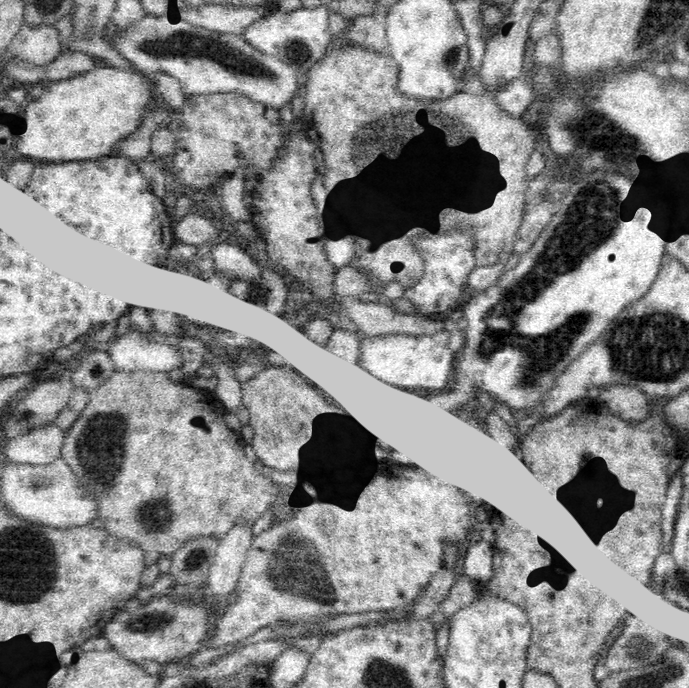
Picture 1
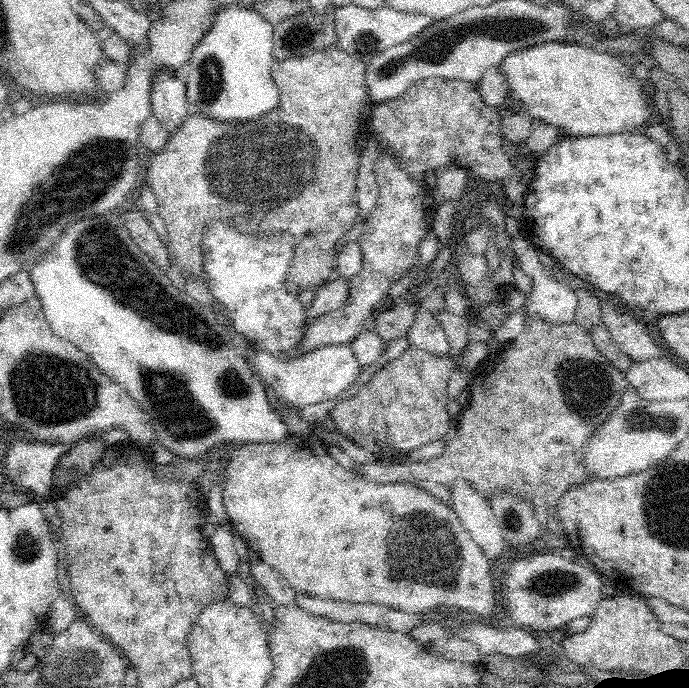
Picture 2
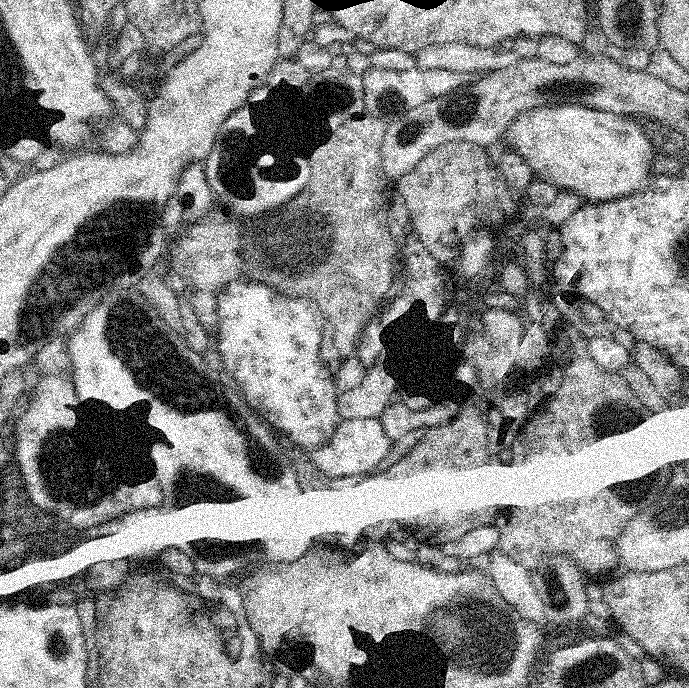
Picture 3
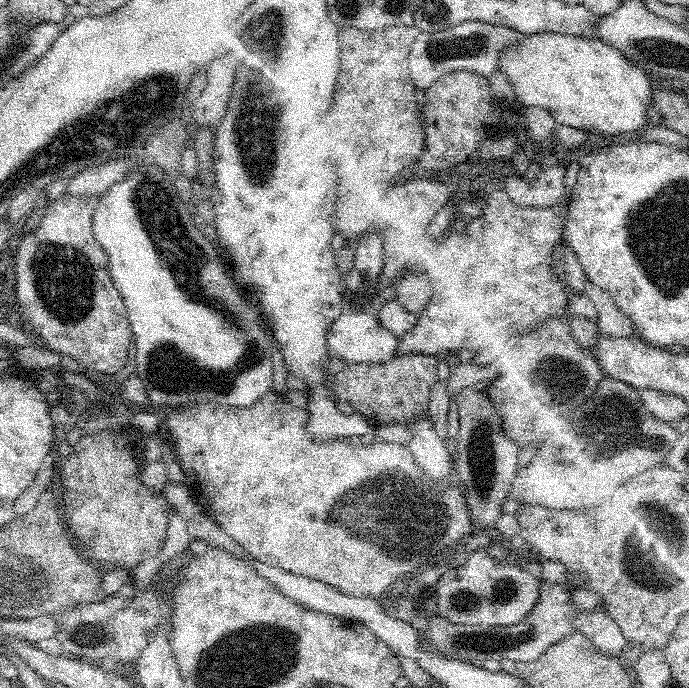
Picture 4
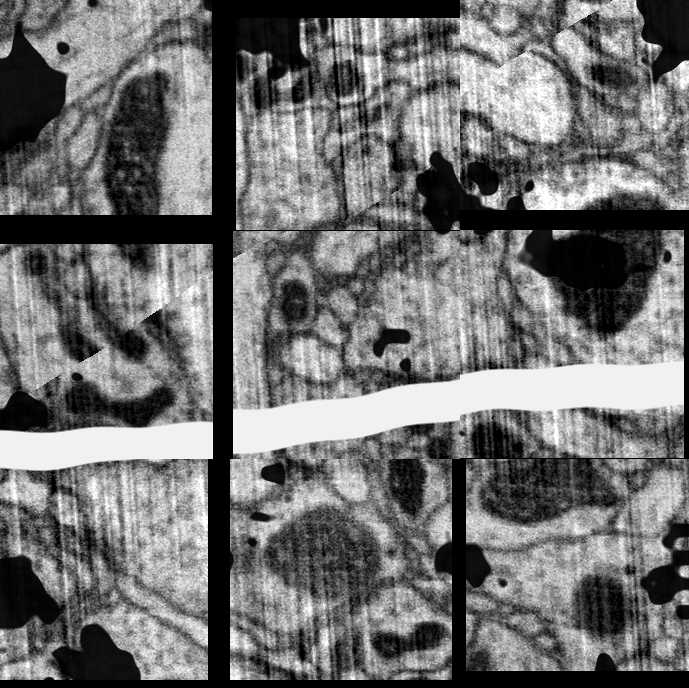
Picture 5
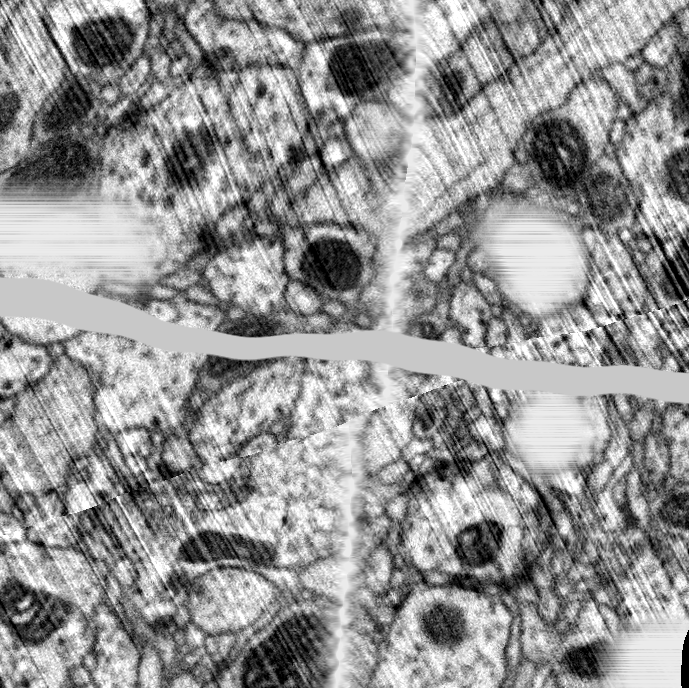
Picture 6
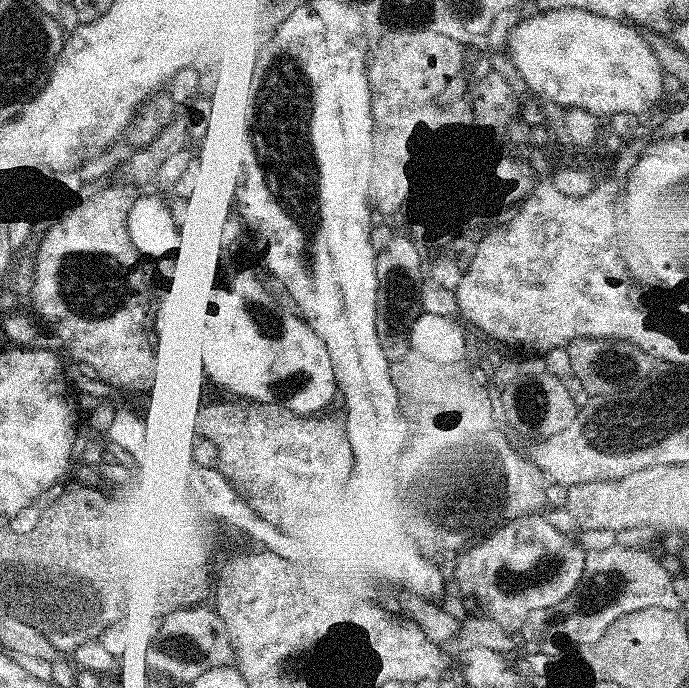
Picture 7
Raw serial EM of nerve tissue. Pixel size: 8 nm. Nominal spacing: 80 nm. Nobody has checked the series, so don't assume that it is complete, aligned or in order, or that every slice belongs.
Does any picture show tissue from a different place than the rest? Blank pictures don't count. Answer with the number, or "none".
6

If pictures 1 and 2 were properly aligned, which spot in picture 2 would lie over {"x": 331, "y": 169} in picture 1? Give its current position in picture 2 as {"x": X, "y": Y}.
{"x": 349, "y": 170}

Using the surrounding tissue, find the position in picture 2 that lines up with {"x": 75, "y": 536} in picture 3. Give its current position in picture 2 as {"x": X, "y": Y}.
{"x": 49, "y": 451}

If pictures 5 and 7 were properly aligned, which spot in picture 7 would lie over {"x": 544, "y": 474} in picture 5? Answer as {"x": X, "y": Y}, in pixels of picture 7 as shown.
{"x": 654, "y": 405}

